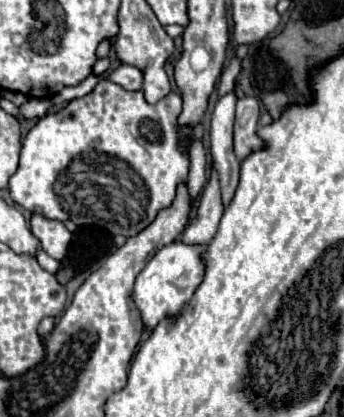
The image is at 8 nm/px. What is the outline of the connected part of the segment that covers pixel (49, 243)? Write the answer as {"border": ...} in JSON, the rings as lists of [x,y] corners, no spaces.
{"border":[[[32,214],[30,218],[30,230],[38,238],[40,248],[50,254],[56,260],[62,260],[66,254],[66,248],[70,244],[70,232],[66,226],[58,220],[50,220],[42,214]]]}

